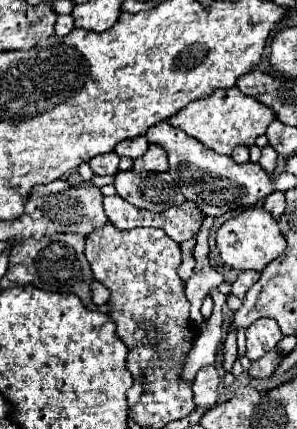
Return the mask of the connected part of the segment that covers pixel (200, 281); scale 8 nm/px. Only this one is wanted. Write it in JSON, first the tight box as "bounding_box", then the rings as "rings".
{"bounding_box":[185,216,223,328],"rings":[[[207,216],[200,227],[197,235],[197,244],[195,245],[197,266],[193,270],[193,276],[187,280],[187,292],[185,292],[189,296],[189,302],[191,302],[191,320],[193,320],[193,324],[197,328],[203,324],[203,316],[199,312],[203,296],[209,294],[213,288],[217,288],[223,282],[221,272],[209,264],[207,239],[214,222],[215,219],[213,217]]]}

